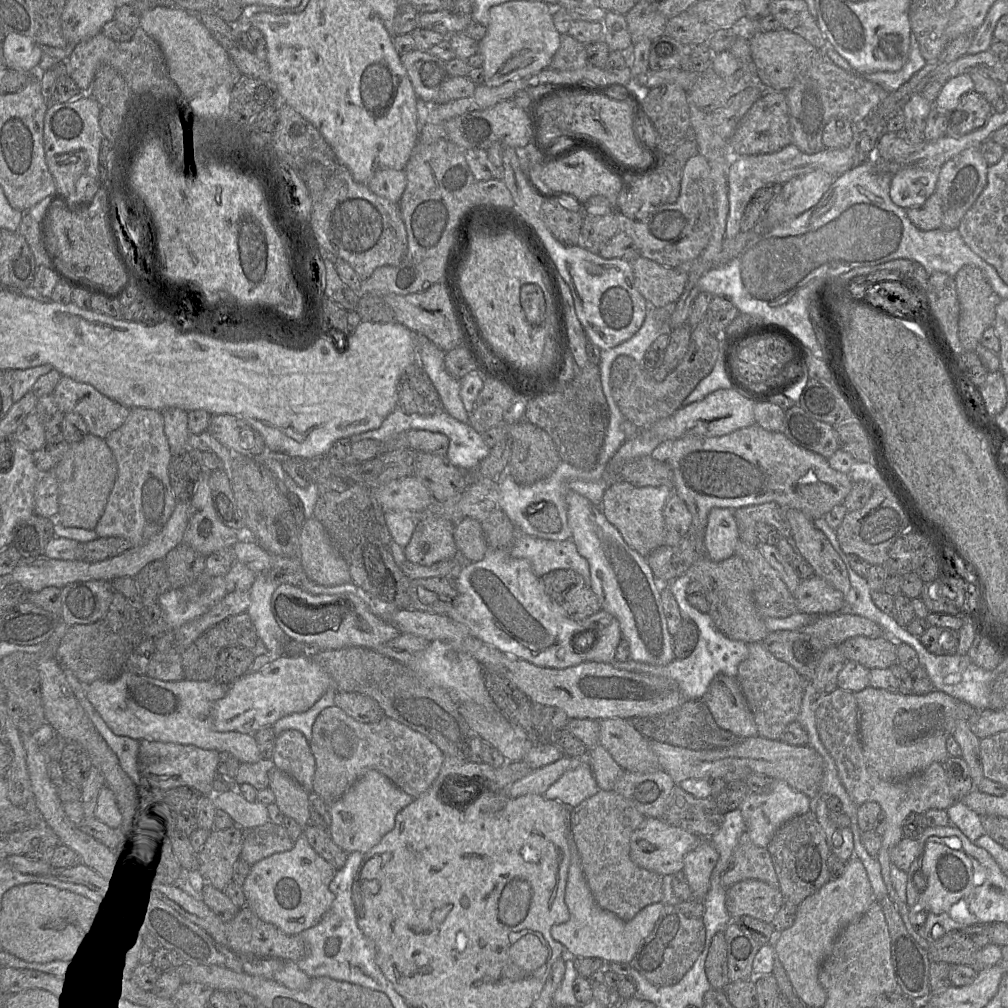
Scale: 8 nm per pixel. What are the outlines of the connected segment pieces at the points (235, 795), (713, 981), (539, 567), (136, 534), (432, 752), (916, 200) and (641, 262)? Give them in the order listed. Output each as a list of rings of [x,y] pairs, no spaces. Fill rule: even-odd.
[[[237,791],[214,794],[217,809],[226,811],[241,829],[261,826],[270,822],[267,805],[259,801],[249,802]]]
[[[723,932],[716,933],[711,941],[705,961],[705,971],[711,988],[725,990],[730,983],[728,978],[726,942]]]
[[[518,534],[509,553],[512,557],[526,559],[533,572],[541,578],[558,569],[570,569],[583,577],[591,586],[590,568],[587,560],[578,553],[573,540],[554,541]]]
[[[149,408],[130,409],[123,425],[104,440],[116,460],[117,474],[95,531],[100,538],[121,537],[137,546],[163,528],[177,503],[168,474],[172,455],[162,413]]]
[[[336,706],[324,709],[317,716],[309,745],[316,761],[313,792],[328,806],[369,770],[379,771],[416,799],[436,780],[445,757],[425,735],[392,718],[385,716],[375,723],[361,723]]]
[[[903,168],[892,176],[889,195],[905,210],[922,205],[935,191],[939,171]]]
[[[642,256],[630,263],[635,287],[650,306],[675,304],[682,295],[688,280],[685,269],[665,267]]]

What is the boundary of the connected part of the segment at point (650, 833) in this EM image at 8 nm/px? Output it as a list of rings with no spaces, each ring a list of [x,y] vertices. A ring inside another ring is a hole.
[[[646,818],[642,823],[641,825],[632,833],[631,835],[631,838],[630,838],[630,858],[631,860],[639,867],[641,868],[644,868],[646,870],[649,870],[649,871],[652,871],[652,872],[655,872],[661,876],[665,876],[665,875],[674,875],[674,874],[677,874],[679,872],[682,872],[683,870],[683,867],[684,867],[684,858],[686,856],[686,854],[688,852],[690,852],[693,848],[695,848],[695,846],[698,844],[698,842],[701,840],[701,839],[708,839],[708,838],[701,838],[701,837],[698,837],[694,834],[691,834],[679,827],[676,827],[676,826],[672,826],[668,823],[666,823],[664,820],[662,820],[661,818]]]

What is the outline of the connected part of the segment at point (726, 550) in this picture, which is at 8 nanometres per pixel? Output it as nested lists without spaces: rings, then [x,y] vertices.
[[[712,508],[704,532],[704,547],[708,558],[721,562],[735,555],[739,531],[734,510]]]

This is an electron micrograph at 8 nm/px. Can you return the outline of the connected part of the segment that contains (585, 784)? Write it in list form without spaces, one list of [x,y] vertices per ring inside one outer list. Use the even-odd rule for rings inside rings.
[[[589,762],[563,773],[543,794],[546,799],[556,800],[569,809],[595,795],[600,789],[596,784]]]

